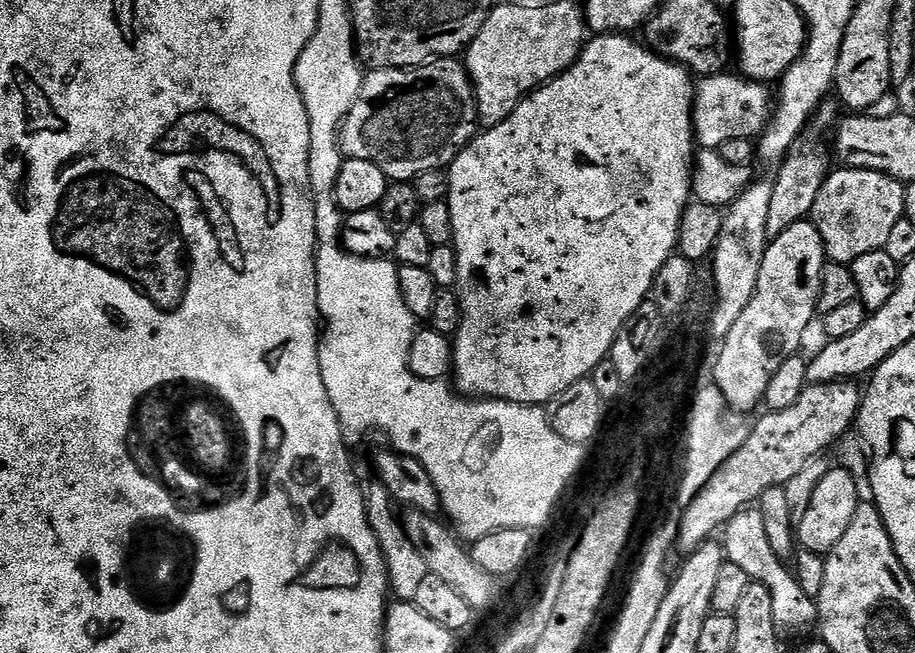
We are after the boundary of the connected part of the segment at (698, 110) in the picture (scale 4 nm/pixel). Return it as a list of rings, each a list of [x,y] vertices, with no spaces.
[[[721,71],[713,76],[701,76],[695,81],[694,84],[694,95],[692,97],[692,130],[694,133],[694,140],[700,148],[715,148],[717,150],[723,149],[725,146],[724,140],[752,140],[755,141],[757,138],[763,136],[765,128],[768,127],[768,122],[772,118],[774,111],[774,96],[770,91],[768,93],[769,85],[759,80],[750,80],[745,78],[743,75],[735,74],[736,76],[727,76],[727,71]]]

